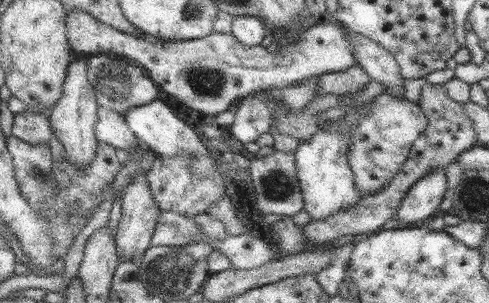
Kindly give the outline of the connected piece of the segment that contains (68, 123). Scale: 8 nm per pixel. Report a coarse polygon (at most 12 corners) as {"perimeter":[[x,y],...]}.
{"perimeter":[[87,54],[69,64],[47,120],[67,161],[97,152],[95,89]]}

